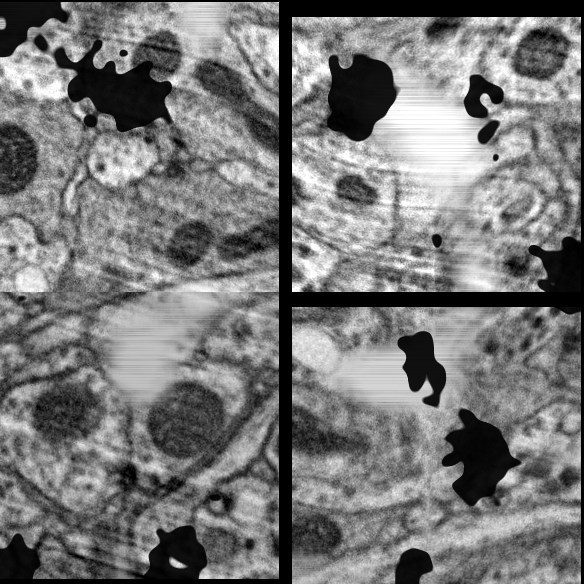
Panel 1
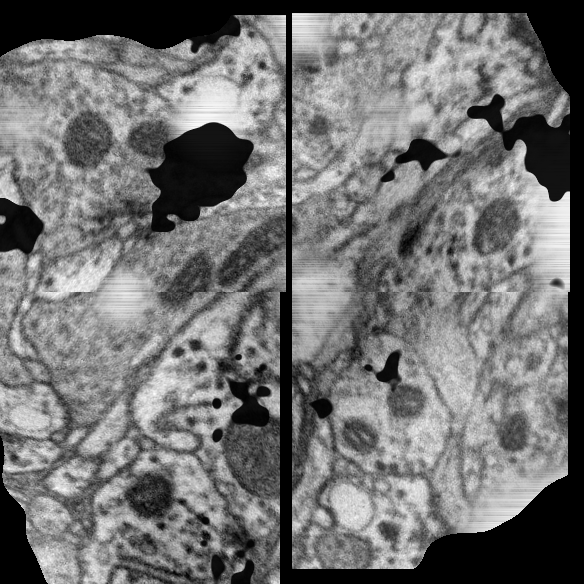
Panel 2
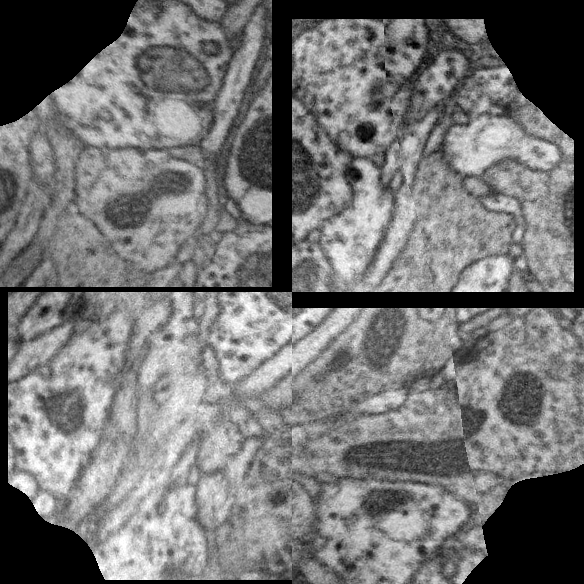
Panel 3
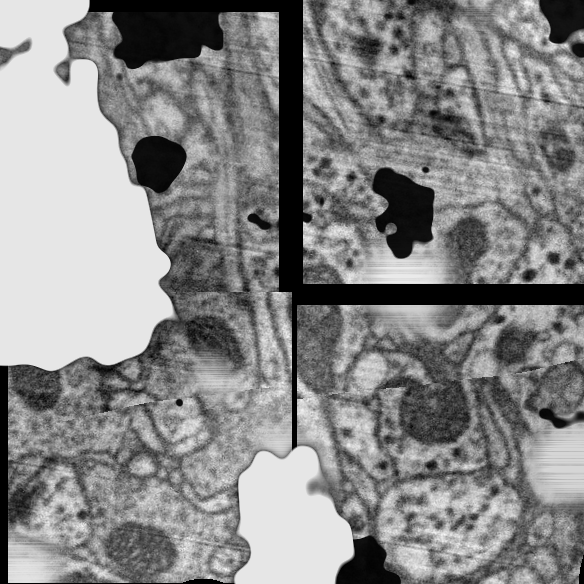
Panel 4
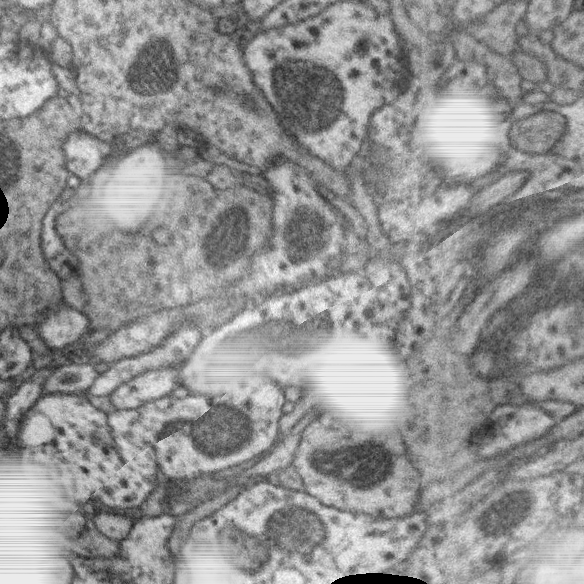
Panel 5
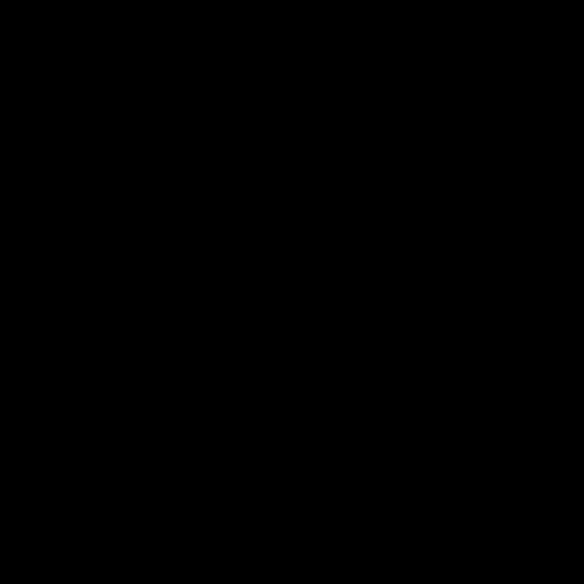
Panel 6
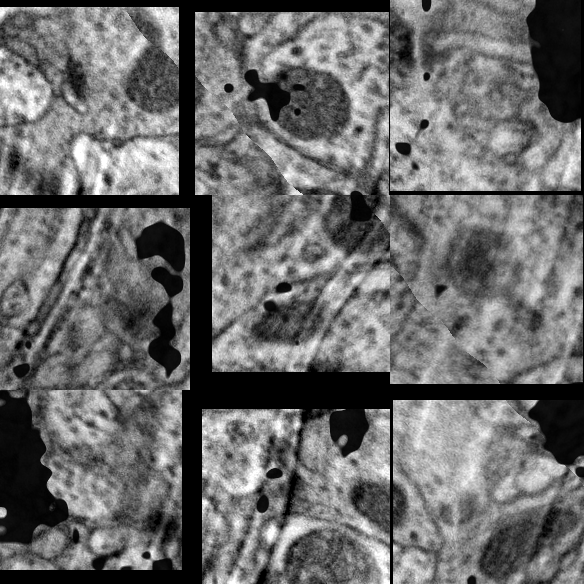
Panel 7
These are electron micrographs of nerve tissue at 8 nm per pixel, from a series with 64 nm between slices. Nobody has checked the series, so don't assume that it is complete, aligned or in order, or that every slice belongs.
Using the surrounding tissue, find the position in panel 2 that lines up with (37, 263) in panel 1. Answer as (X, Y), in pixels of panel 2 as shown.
(20, 404)

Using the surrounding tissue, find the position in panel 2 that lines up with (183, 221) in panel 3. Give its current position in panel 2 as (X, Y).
(356, 387)

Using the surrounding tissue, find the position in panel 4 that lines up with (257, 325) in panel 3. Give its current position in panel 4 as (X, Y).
(273, 259)

